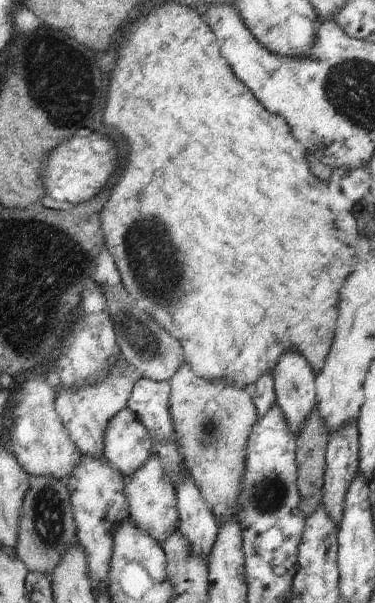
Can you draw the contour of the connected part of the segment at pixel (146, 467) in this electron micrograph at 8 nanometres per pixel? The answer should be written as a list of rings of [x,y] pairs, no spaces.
[[[152,455],[147,457],[146,463],[140,469],[136,469],[132,475],[124,478],[124,483],[126,501],[129,505],[128,518],[132,521],[130,525],[132,527],[136,525],[144,533],[148,533],[162,547],[164,539],[177,530],[178,515],[173,485],[164,475],[158,457]]]

